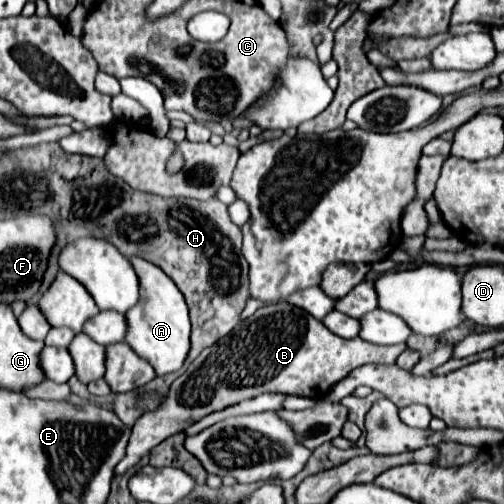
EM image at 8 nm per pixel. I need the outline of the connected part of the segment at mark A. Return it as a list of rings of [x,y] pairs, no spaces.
[[[131,258],[135,272],[139,276],[141,284],[141,300],[131,312],[127,312],[127,344],[143,356],[157,372],[157,376],[165,376],[169,372],[175,372],[183,366],[189,348],[191,348],[191,320],[189,320],[189,308],[185,304],[183,294],[175,284],[171,284],[171,278],[163,276],[161,268],[155,268],[151,262],[141,258]]]

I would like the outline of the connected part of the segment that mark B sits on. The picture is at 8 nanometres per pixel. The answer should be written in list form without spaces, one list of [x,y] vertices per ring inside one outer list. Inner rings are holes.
[[[289,302],[269,304],[259,308],[251,318],[239,322],[231,334],[205,348],[189,368],[173,382],[169,394],[157,410],[145,412],[133,426],[125,458],[117,464],[115,474],[125,474],[129,468],[149,454],[157,444],[175,432],[183,432],[197,420],[215,410],[255,398],[263,392],[279,392],[321,400],[333,384],[343,380],[351,370],[363,364],[395,364],[407,344],[375,346],[361,338],[339,338],[329,328]]]

